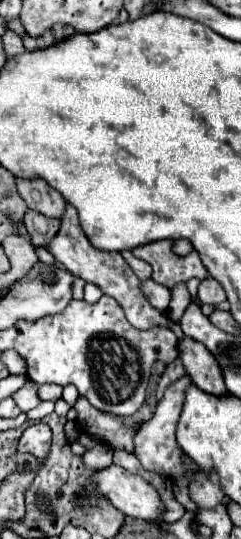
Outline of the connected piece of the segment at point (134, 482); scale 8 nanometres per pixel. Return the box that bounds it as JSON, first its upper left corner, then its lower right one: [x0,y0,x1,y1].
[93,464,165,522]

